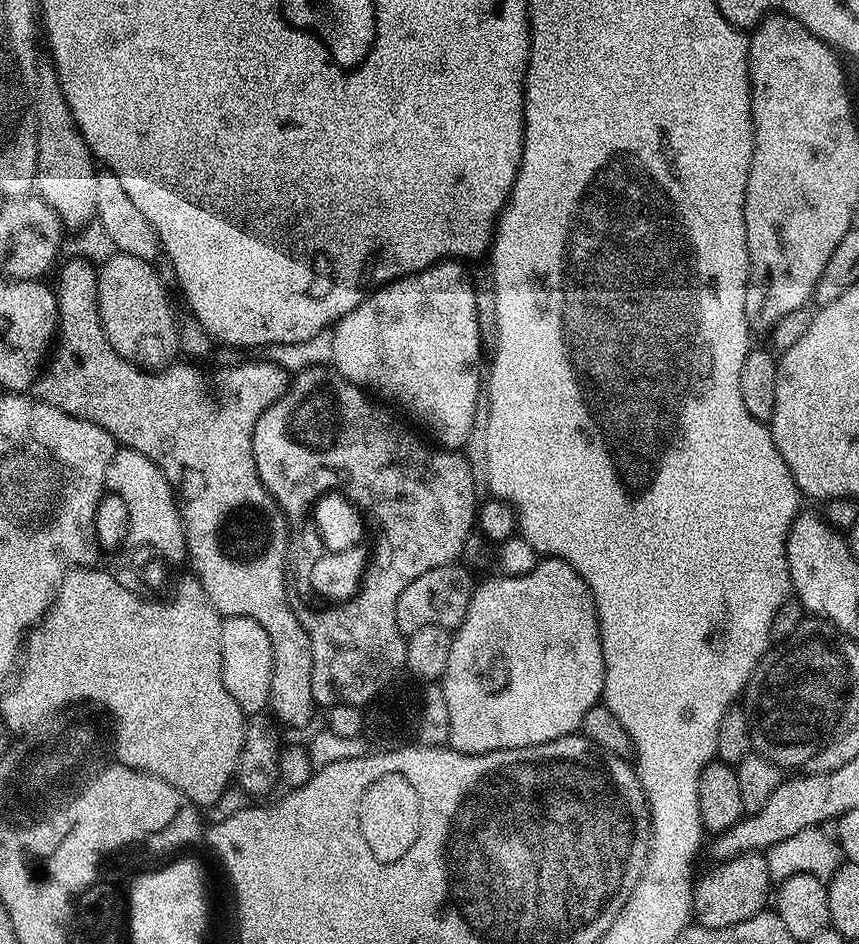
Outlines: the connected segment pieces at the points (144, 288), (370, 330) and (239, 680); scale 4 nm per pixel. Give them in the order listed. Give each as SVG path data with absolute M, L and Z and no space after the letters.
M113 251L111 255L104 265L99 265L96 273L96 301L102 330L112 349L126 362L146 372L163 372L177 363L181 355L178 316L172 313L172 300L164 289L164 280L156 273L157 265L153 261L134 258L134 254L125 252Z
M449 258L443 262L437 262L421 272L403 276L401 280L391 280L389 284L384 284L376 291L369 292L368 297L357 308L350 310L350 314L346 314L341 320L337 320L331 329L333 356L330 364L334 371L356 387L364 389L365 393L371 394L381 401L392 400L400 404L418 423L428 430L429 434L435 439L433 441L446 450L458 450L467 443L474 420L474 412L476 412L477 398L482 391L482 368L480 372L482 341L478 330L478 310L474 306L476 289L473 277L464 268L467 267L463 263Z
M226 616L220 621L220 641L222 642L222 682L230 698L238 702L245 714L260 714L269 707L270 678L274 678L274 650L270 634L254 622L254 618Z

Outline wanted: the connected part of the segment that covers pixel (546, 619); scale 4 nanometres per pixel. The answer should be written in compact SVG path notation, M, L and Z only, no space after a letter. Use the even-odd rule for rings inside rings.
M544 558L537 563L530 574L521 576L505 576L496 574L493 580L484 580L475 585L470 598L470 606L466 610L466 618L455 629L450 646L450 662L446 662L446 674L443 681L446 694L446 707L450 713L450 738L448 744L456 751L473 756L487 752L501 752L515 748L529 748L546 742L554 742L563 736L571 736L579 729L586 718L586 710L601 703L604 695L604 655L600 641L600 627L596 617L596 603L582 578L565 560Z

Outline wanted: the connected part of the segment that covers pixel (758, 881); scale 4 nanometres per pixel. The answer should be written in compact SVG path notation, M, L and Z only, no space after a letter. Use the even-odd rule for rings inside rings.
M743 852L741 856L732 856L728 860L713 863L713 868L704 877L695 881L692 889L691 915L695 923L702 928L725 928L746 918L757 916L765 911L770 893L774 888L767 858L760 852Z

